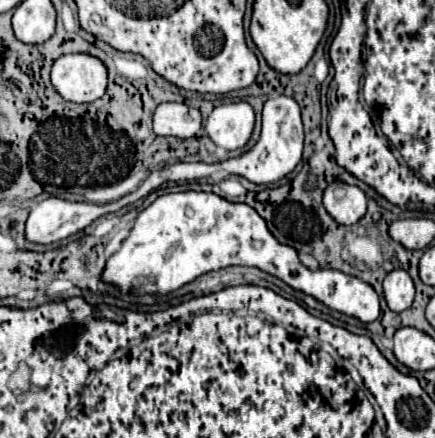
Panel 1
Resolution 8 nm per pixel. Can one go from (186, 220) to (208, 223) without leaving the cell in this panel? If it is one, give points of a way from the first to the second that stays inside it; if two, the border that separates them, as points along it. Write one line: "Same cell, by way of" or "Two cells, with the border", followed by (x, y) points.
Same cell, by way of (197, 225)

